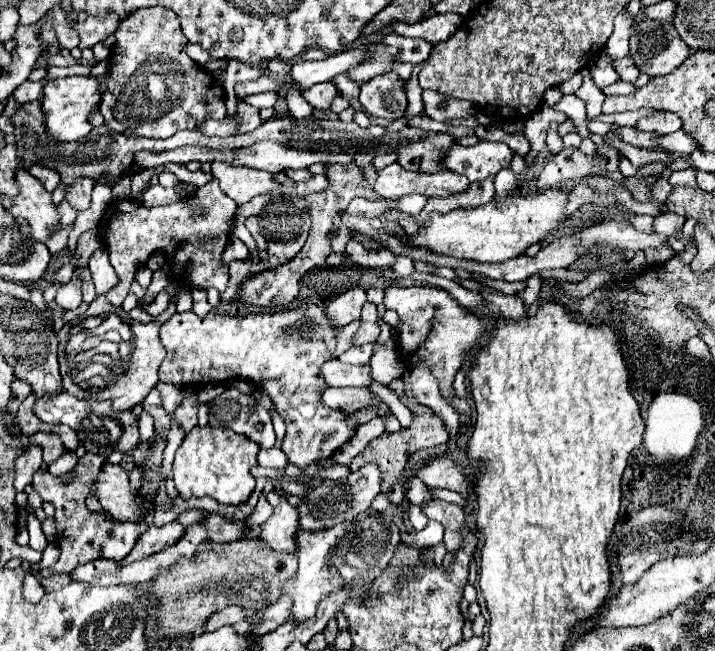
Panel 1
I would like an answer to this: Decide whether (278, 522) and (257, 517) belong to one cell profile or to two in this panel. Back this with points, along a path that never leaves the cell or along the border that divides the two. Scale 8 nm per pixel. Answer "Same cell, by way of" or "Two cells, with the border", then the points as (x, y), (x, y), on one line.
Two cells, with the border (256, 532), (258, 532), (259, 527), (264, 522), (266, 522), (268, 518), (270, 518), (271, 513), (273, 512), (272, 505), (268, 502), (267, 495)

